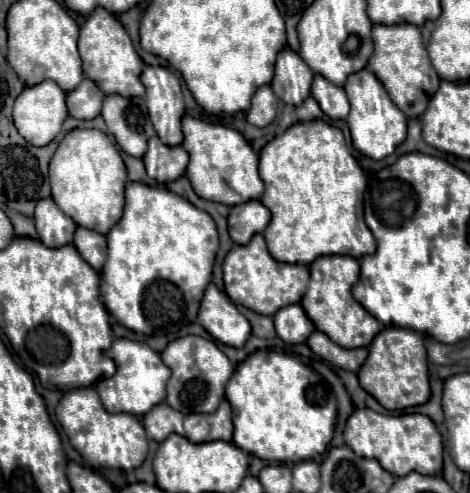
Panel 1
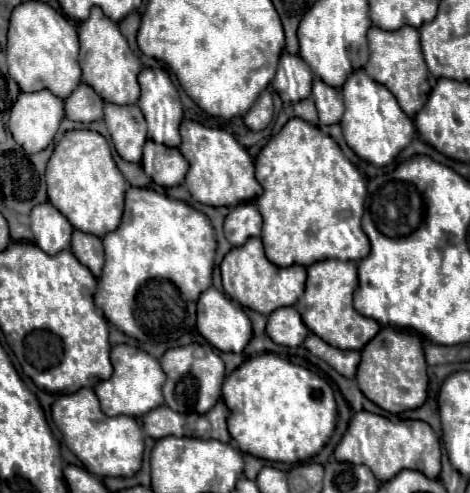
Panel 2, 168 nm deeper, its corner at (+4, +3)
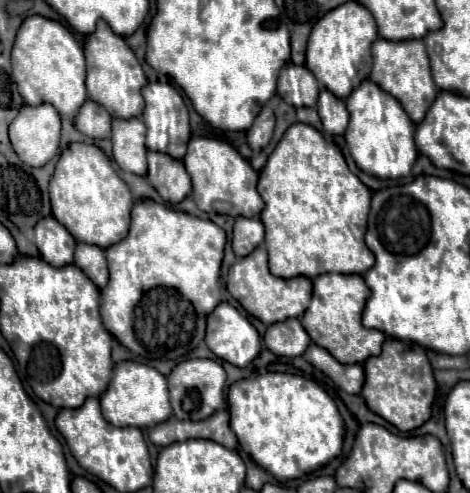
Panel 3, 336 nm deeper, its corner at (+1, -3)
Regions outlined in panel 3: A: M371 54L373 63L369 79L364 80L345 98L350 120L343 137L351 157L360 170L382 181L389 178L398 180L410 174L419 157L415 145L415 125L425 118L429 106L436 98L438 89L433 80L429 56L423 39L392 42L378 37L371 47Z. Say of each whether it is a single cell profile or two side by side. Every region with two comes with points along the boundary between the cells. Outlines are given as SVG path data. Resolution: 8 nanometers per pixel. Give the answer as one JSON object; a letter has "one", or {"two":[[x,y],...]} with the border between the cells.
{"A":{"two":[[368,79],[390,93],[400,103],[401,108],[415,124]]}}

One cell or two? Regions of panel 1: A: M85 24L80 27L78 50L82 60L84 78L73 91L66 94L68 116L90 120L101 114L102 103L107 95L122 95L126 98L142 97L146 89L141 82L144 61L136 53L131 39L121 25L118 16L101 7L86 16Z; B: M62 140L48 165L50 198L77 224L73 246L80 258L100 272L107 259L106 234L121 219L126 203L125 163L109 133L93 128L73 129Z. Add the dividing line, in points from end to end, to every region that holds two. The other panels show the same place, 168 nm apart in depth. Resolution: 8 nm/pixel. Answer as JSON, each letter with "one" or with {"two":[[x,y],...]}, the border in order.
{"A":{"two":[[84,77],[89,78],[106,95]]},"B":{"two":[[78,227],[85,226],[105,235]]}}

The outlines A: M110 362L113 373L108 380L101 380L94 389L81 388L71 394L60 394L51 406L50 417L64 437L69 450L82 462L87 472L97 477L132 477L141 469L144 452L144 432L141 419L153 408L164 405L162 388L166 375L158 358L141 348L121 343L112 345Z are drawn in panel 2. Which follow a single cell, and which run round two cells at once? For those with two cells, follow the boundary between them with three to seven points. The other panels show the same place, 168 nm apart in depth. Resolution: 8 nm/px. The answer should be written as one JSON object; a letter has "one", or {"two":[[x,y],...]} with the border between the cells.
{"A":{"two":[[94,389],[99,406],[105,413],[111,416],[126,414],[138,419]]}}

